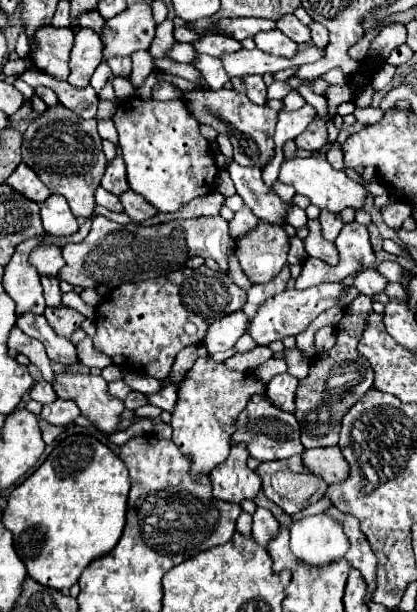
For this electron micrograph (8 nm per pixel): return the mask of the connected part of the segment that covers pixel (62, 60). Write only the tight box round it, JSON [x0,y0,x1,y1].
[31,26,73,80]

